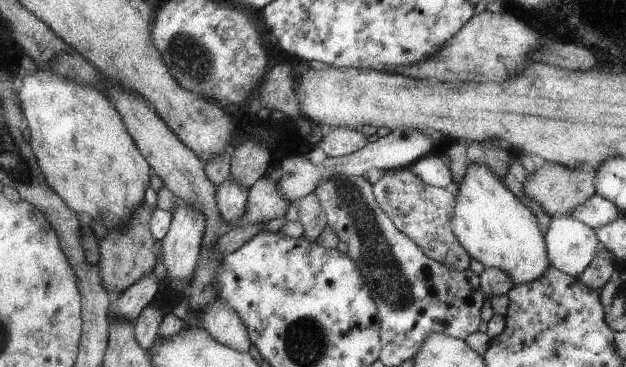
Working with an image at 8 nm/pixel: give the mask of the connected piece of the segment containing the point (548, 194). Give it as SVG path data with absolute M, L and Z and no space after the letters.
M538 162L533 173L527 174L524 192L528 198L538 202L542 210L550 217L568 216L578 206L582 206L591 196L594 196L594 178L596 171L590 164L582 164L578 168L568 168L566 164L554 164L554 162Z

